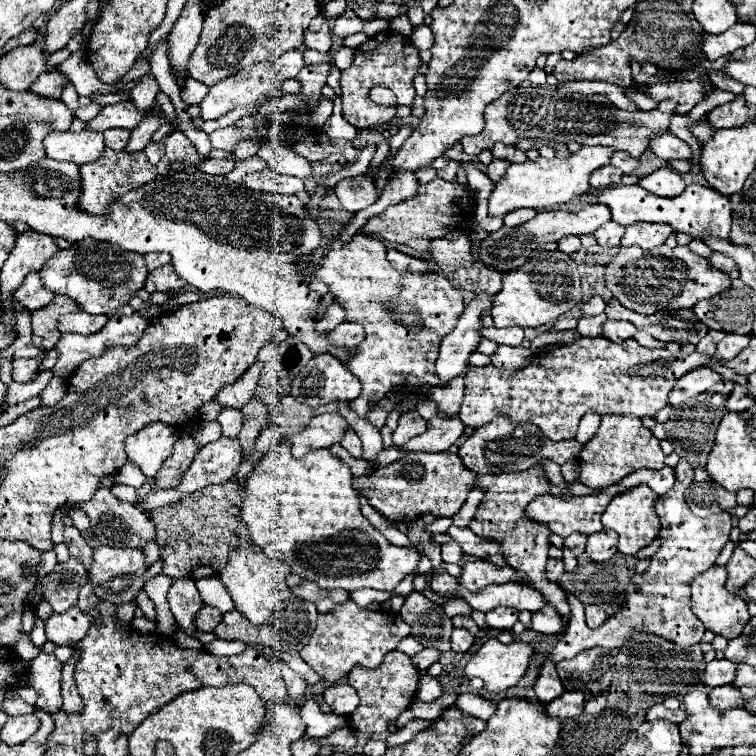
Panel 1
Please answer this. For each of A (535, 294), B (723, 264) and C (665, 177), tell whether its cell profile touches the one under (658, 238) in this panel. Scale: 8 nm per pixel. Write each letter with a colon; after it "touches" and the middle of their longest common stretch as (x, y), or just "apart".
A: apart
B: apart
C: apart

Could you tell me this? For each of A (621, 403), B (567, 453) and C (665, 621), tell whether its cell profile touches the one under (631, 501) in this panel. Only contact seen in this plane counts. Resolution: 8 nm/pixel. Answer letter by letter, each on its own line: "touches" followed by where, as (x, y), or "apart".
A: apart
B: apart
C: touches (657, 516)

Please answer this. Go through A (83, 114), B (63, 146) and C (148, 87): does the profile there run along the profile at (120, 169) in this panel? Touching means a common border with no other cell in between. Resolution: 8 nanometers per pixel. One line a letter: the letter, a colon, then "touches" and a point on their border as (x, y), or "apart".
A: apart
B: touches (95, 159)
C: apart

